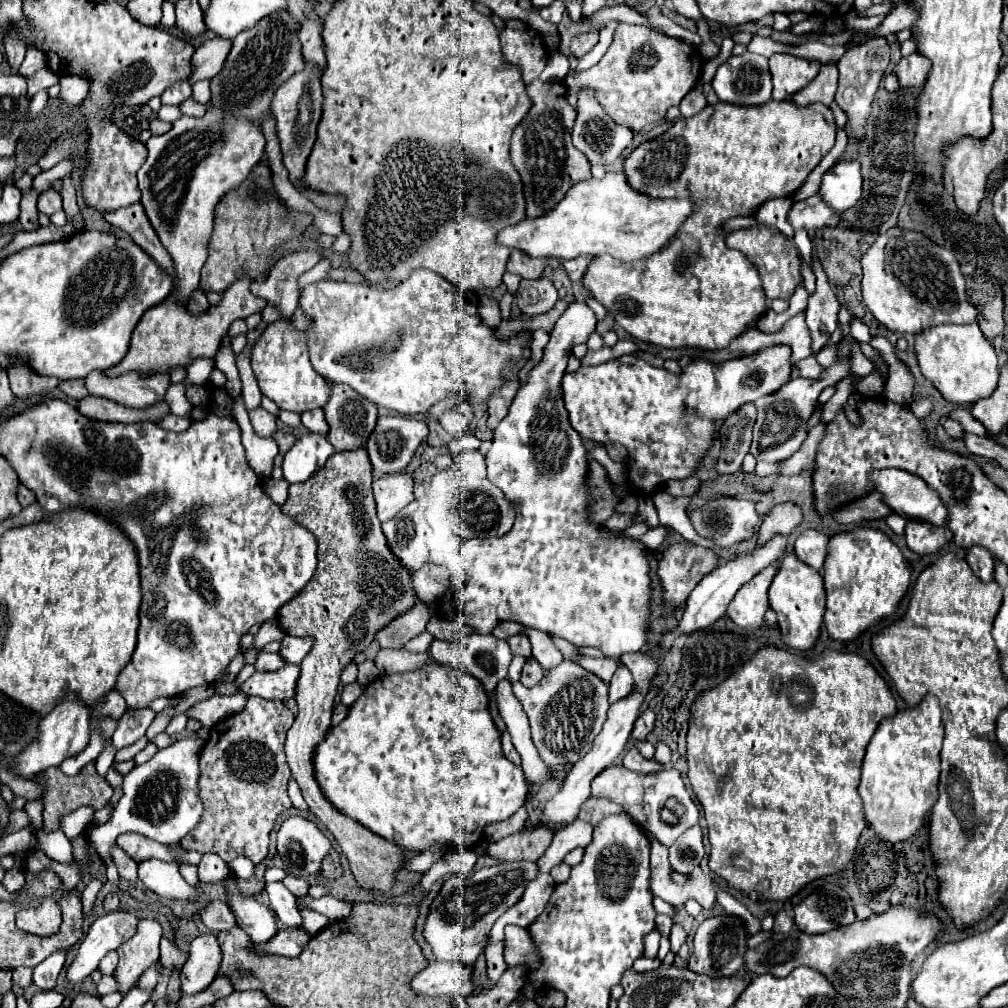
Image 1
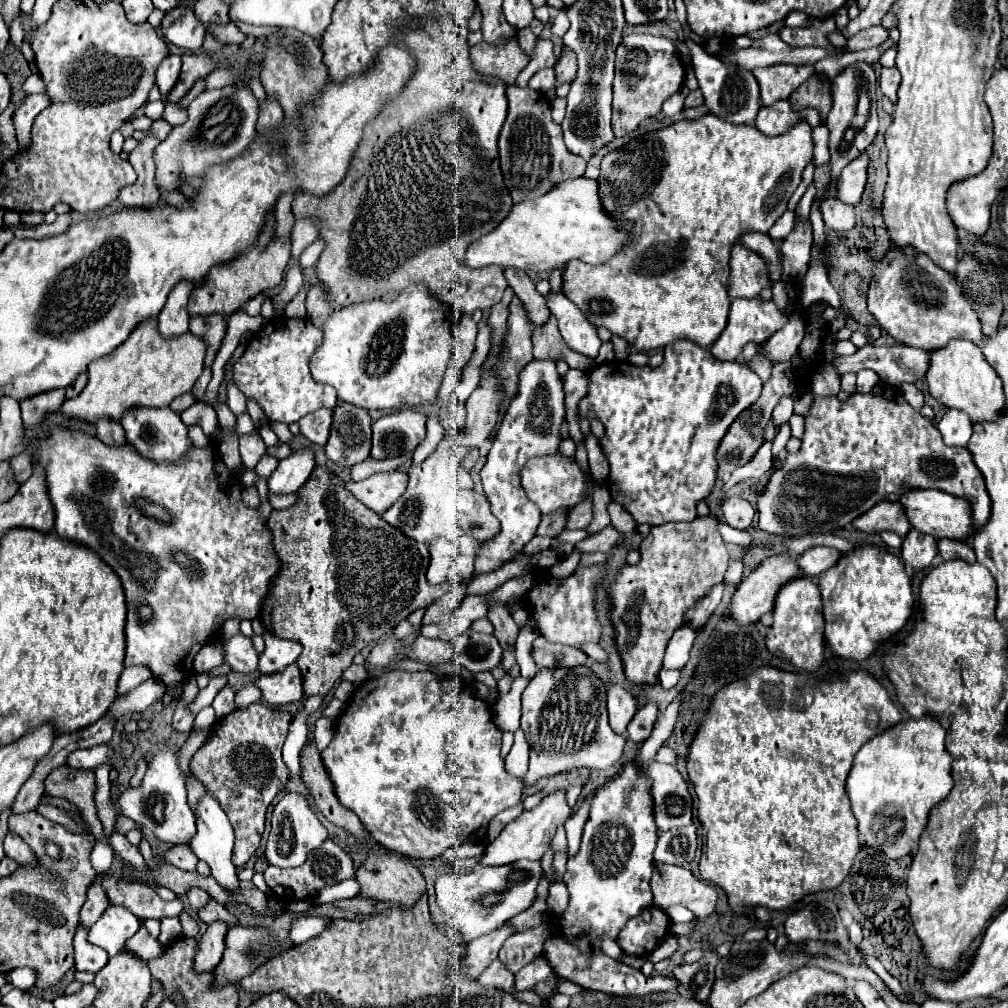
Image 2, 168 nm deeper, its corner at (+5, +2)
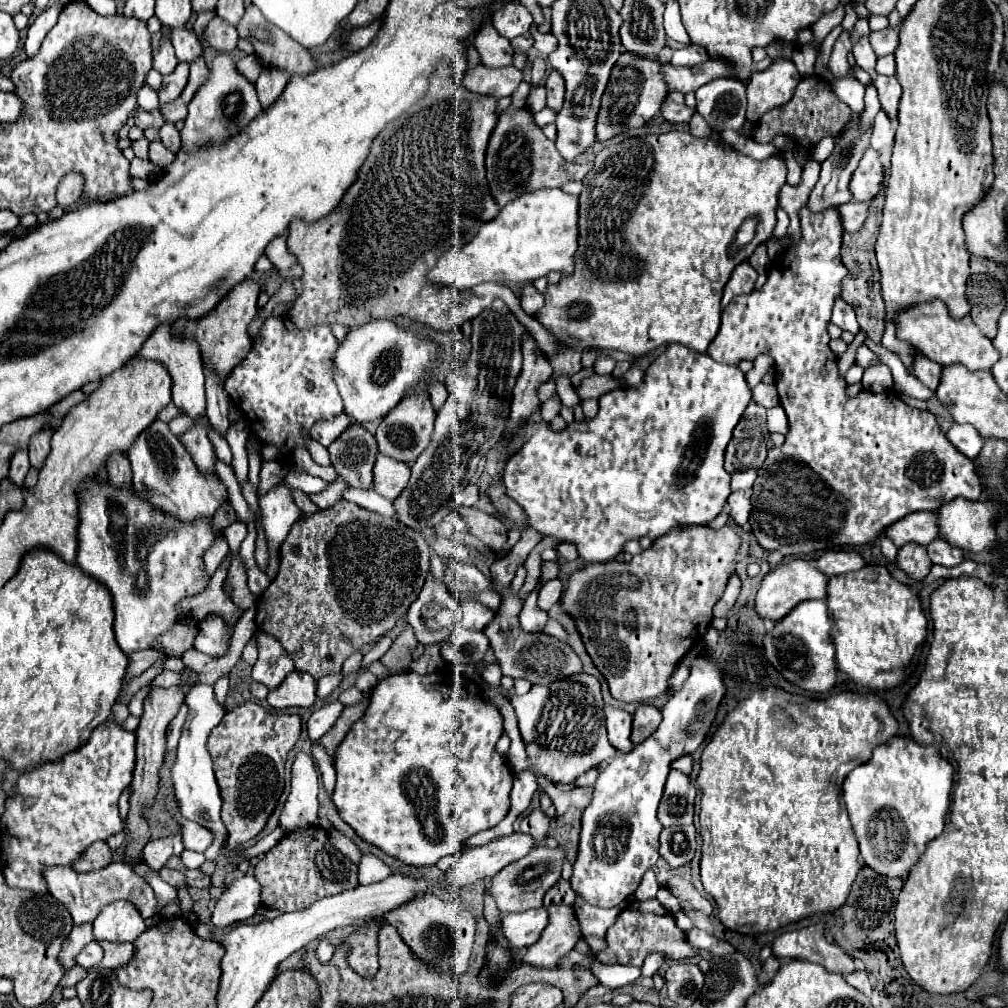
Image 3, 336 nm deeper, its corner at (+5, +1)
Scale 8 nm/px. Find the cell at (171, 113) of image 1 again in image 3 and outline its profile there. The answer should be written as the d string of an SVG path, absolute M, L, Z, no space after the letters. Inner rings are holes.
M145 83L145 85L137 91L137 103L139 103L139 107L145 109L145 111L155 109L155 105L159 103L159 101L157 101L157 91L151 89L151 87Z

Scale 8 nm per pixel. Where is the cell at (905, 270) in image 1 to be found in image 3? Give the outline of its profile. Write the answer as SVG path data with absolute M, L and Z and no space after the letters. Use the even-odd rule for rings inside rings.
M933 301L927 305L915 305L915 309L909 309L907 313L901 313L895 319L899 339L915 345L925 353L931 361L939 365L953 365L961 363L969 371L989 371L995 361L999 359L999 353L991 345L991 341L979 331L979 327L965 317L963 321L955 321L953 317L947 317L947 307L941 301Z

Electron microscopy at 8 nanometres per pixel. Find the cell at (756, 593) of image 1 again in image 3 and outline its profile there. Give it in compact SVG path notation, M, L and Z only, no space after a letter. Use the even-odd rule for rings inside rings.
M791 559L785 565L779 565L775 571L767 573L761 581L761 587L755 597L755 611L763 619L781 621L785 615L789 615L799 603L809 599L825 599L827 597L827 583L829 577L823 575L813 563L805 559Z

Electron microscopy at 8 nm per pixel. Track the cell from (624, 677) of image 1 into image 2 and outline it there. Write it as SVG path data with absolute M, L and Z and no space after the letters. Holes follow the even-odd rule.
M611 684L607 690L607 710L609 710L611 728L619 734L625 734L629 720L637 712L637 698L633 690Z

